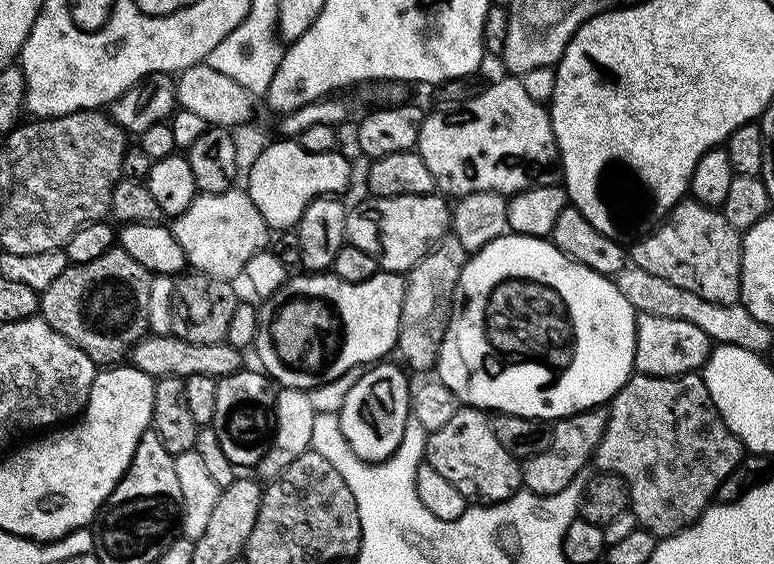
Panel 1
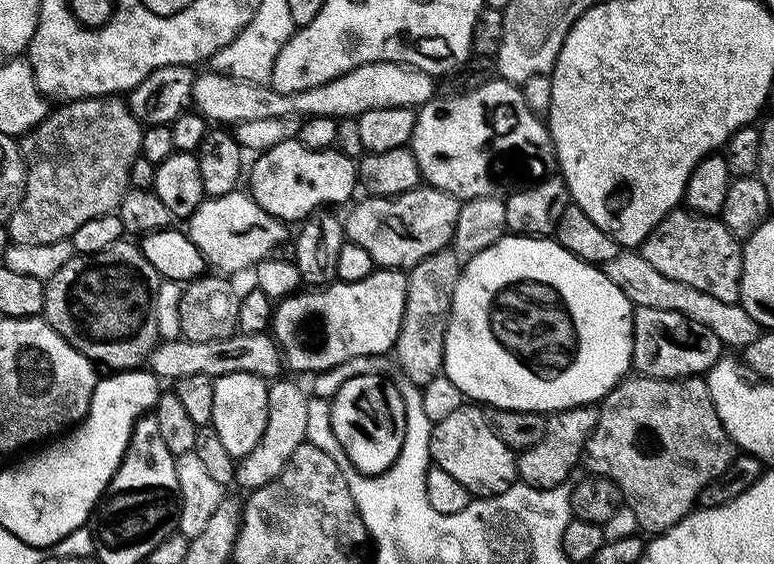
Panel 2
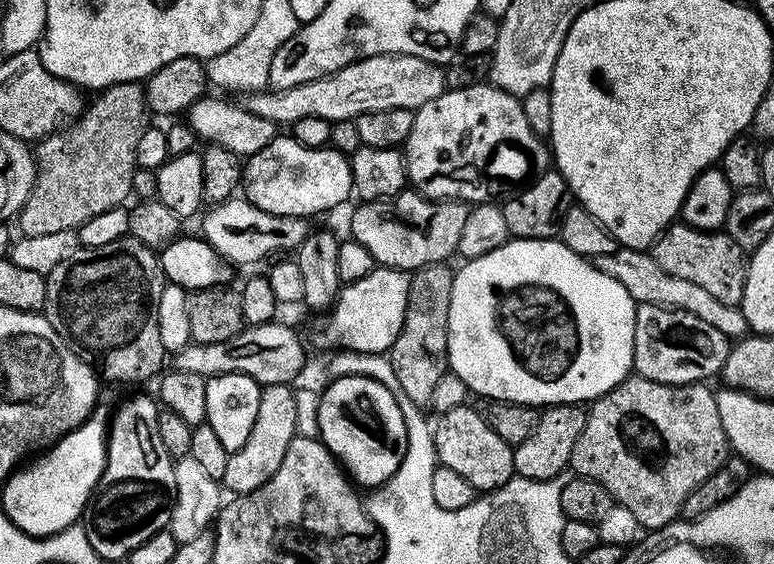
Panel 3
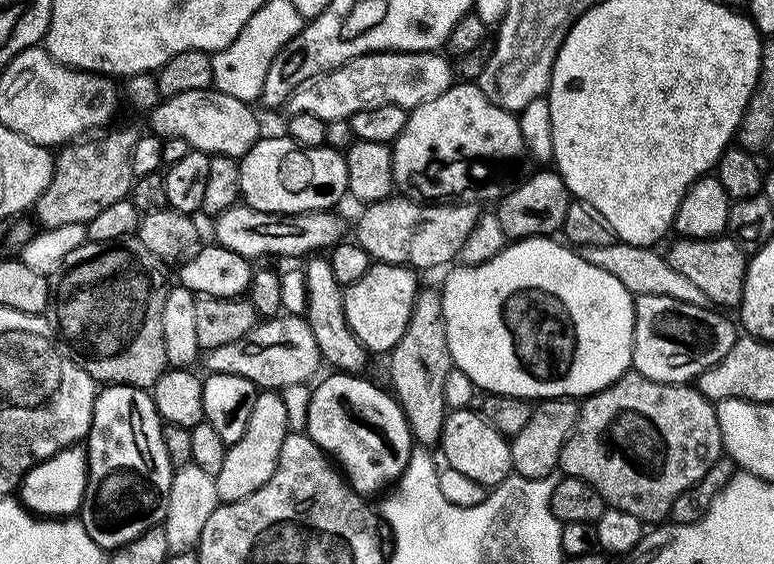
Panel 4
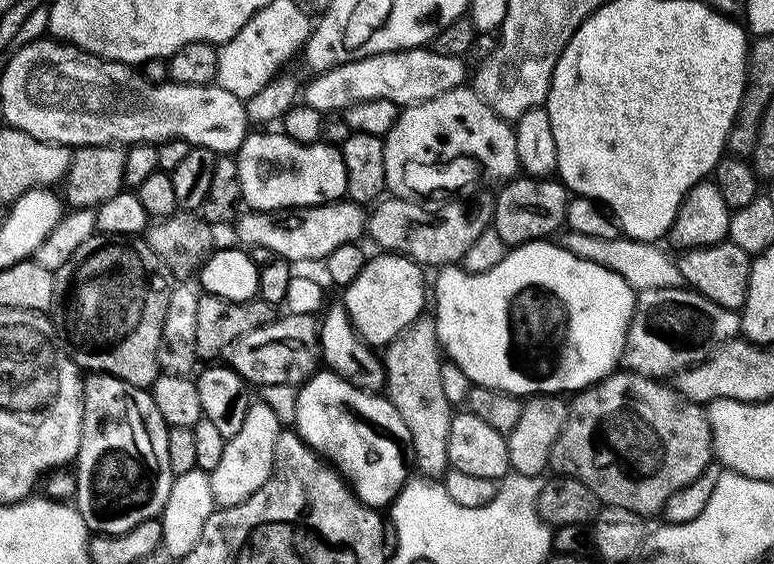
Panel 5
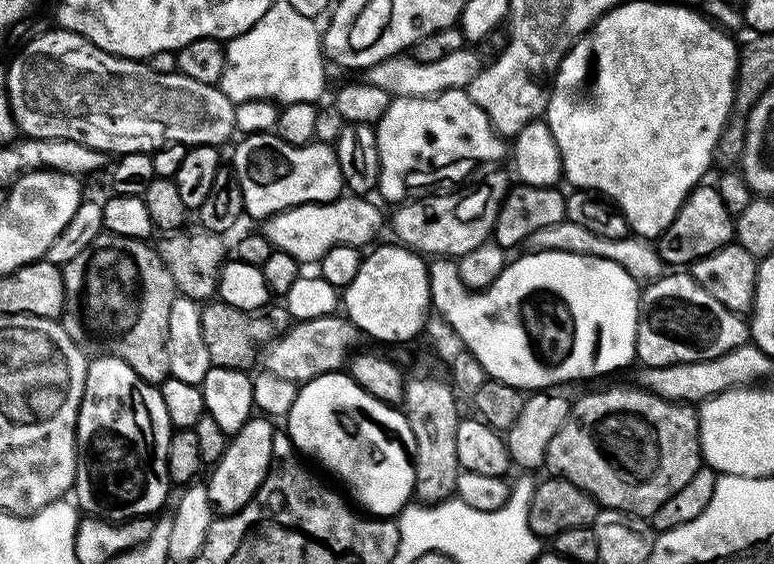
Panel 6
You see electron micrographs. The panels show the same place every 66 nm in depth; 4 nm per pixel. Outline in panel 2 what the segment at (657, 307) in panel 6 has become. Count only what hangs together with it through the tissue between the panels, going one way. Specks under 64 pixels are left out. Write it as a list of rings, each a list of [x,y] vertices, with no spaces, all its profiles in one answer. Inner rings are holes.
[[[638,308],[632,314],[632,368],[642,376],[657,376],[663,380],[678,380],[681,376],[707,374],[722,355],[722,345],[707,326],[694,322],[674,310]]]

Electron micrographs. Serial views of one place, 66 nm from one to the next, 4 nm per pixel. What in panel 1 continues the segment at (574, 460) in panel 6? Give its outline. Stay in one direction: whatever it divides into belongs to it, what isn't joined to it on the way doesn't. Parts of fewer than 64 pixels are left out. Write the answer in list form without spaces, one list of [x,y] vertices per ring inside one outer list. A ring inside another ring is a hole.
[[[688,372],[684,376],[646,376],[643,374],[633,374],[628,377],[622,387],[616,391],[610,403],[607,405],[608,421],[606,422],[606,430],[602,434],[602,442],[598,442],[594,464],[597,464],[599,471],[604,474],[613,476],[621,476],[624,485],[628,487],[628,503],[630,511],[636,516],[636,523],[639,527],[645,528],[647,532],[652,532],[657,538],[665,536],[673,536],[678,534],[684,528],[700,519],[700,516],[715,501],[718,486],[722,486],[722,481],[739,466],[741,460],[746,455],[746,449],[741,444],[733,432],[726,426],[726,422],[718,414],[718,410],[714,406],[714,402],[710,398],[710,390],[706,390],[706,382],[703,375],[696,372]]]

